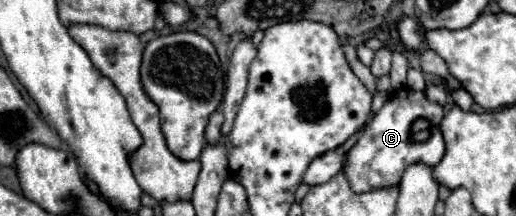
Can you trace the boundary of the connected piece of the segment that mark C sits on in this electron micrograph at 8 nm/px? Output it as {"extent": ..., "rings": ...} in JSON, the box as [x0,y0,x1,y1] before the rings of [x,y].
{"extent":[343,89,445,193],"rings":[[[411,89],[411,97],[399,93],[393,95],[365,125],[359,141],[345,153],[343,173],[353,193],[369,193],[383,187],[395,187],[399,185],[403,171],[413,163],[435,167],[445,155],[445,143],[439,131],[443,115],[445,109],[427,101],[423,91]]]}

